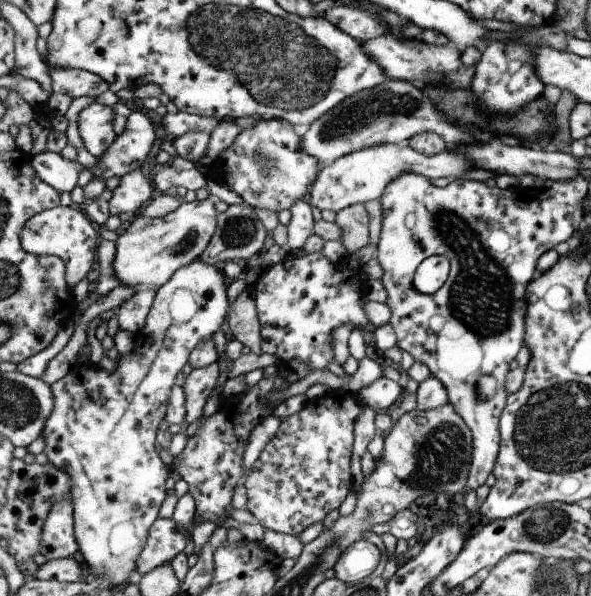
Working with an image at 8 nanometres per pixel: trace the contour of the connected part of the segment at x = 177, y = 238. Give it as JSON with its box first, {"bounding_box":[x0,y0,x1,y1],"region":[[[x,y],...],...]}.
{"bounding_box":[114,198,218,289],"region":[[[210,198],[184,202],[175,212],[168,214],[166,217],[152,219],[142,215],[137,216],[116,242],[117,254],[114,269],[118,279],[124,285],[130,287],[138,286],[138,284],[157,284],[160,289],[165,286],[179,269],[195,262],[200,254],[206,250],[206,246],[210,244],[217,233],[218,218],[218,210],[216,210],[216,206]]]}

